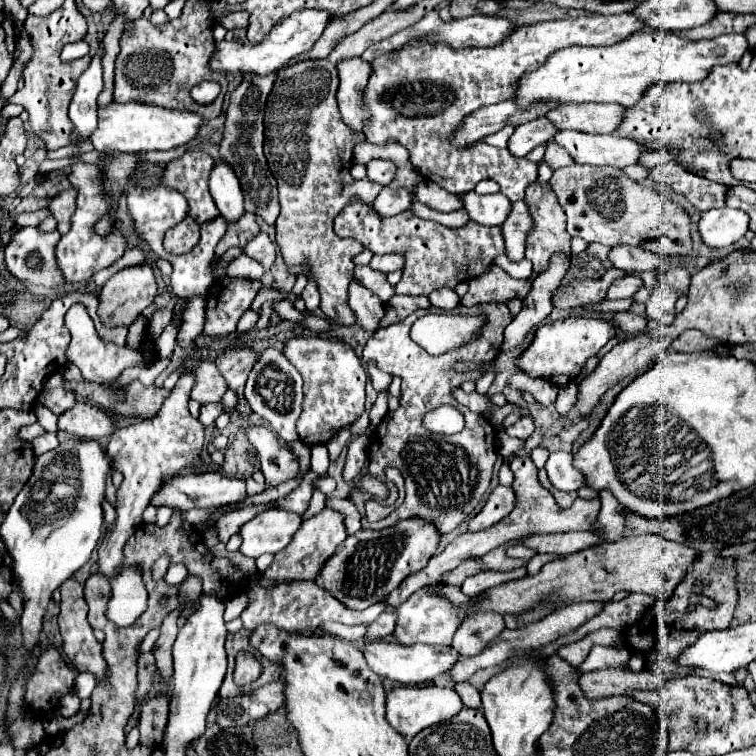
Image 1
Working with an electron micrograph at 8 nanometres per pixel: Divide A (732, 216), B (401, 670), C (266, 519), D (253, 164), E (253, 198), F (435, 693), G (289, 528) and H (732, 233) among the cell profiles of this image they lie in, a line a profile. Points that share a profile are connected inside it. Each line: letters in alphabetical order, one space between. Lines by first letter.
A H
B
C G
D E
F

